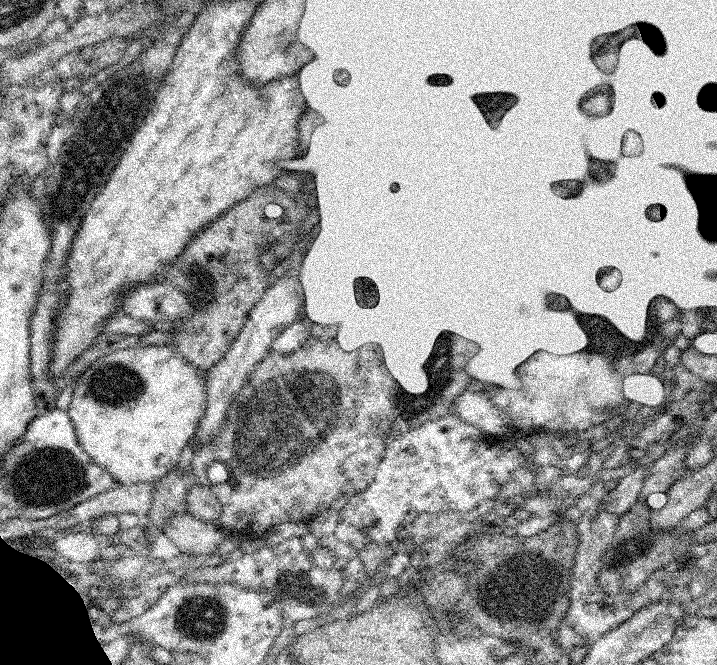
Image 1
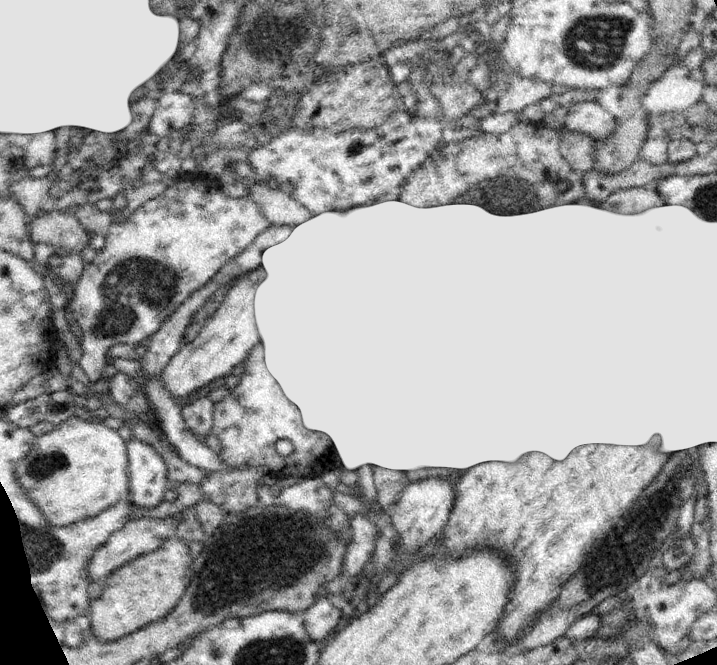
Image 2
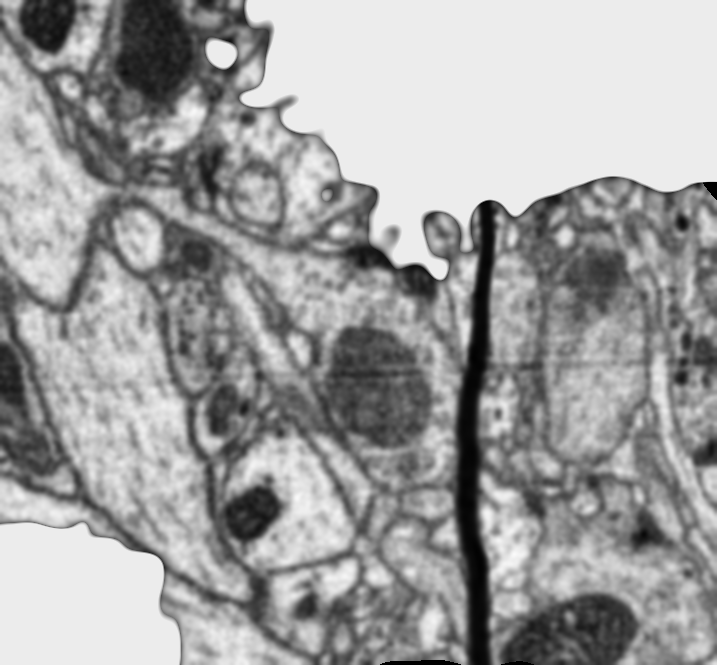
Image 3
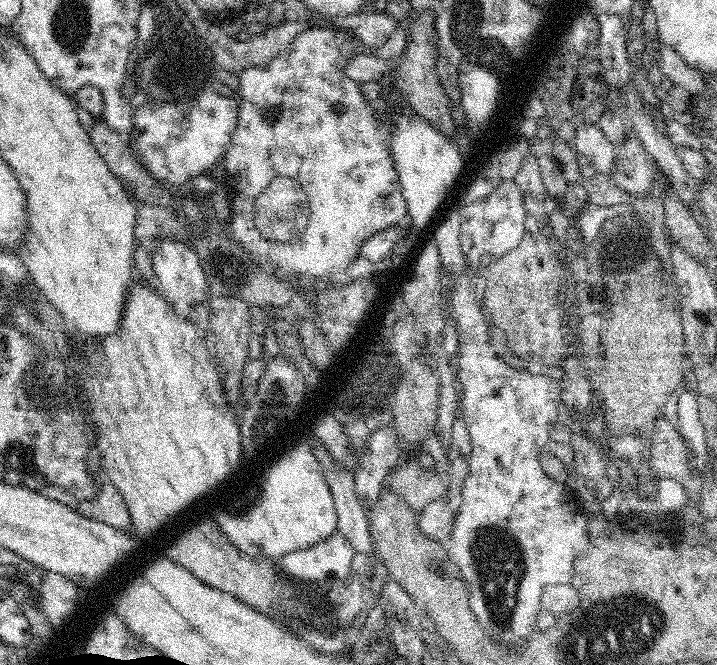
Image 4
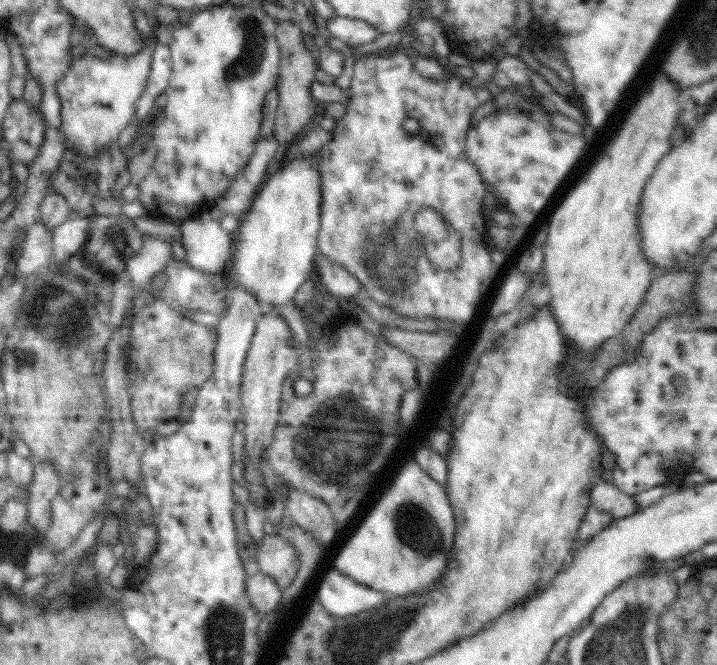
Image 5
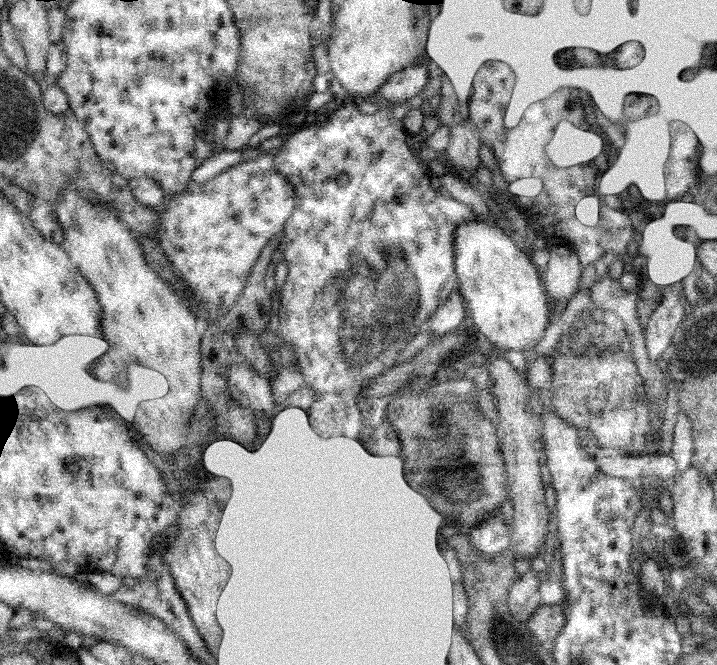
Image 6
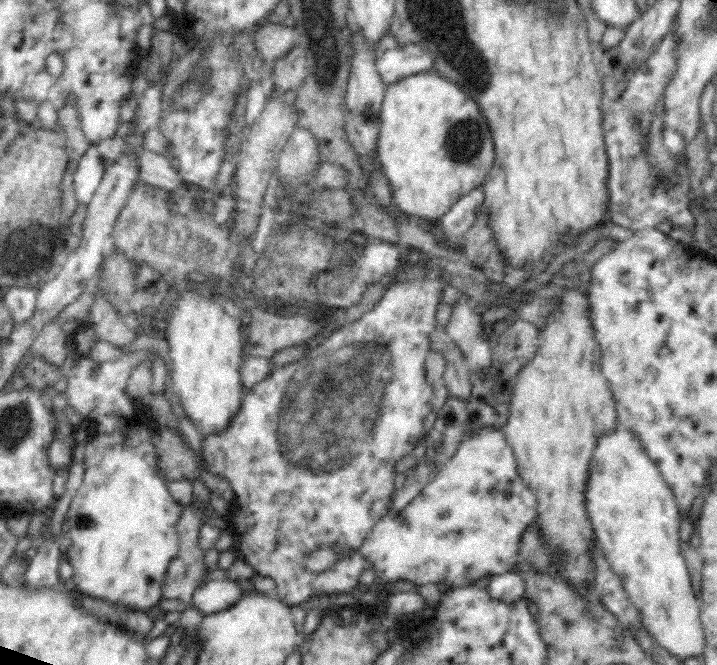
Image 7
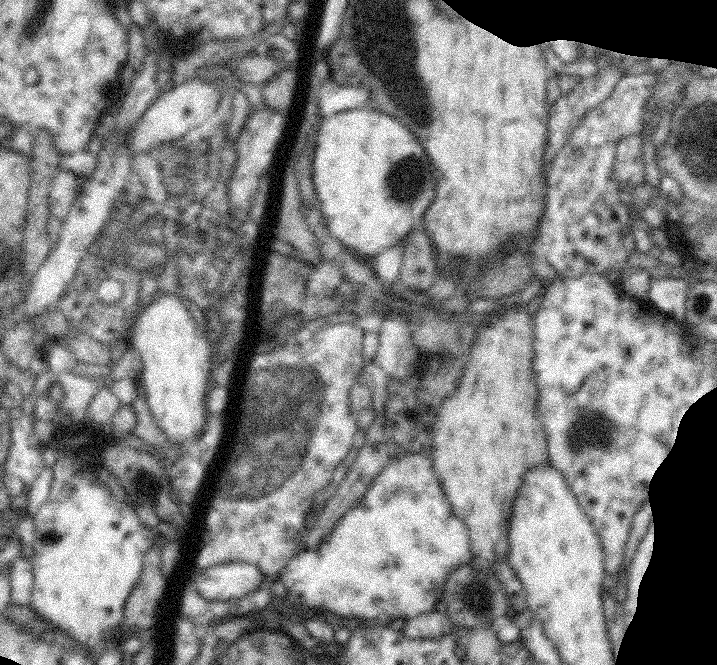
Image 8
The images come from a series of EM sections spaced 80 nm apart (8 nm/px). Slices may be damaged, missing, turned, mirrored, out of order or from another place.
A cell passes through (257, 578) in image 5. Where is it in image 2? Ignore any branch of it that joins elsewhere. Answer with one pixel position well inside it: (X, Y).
(590, 117)

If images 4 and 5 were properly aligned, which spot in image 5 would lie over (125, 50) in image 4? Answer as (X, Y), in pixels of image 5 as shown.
(590, 88)

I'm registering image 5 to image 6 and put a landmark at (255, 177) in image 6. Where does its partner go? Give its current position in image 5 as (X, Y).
(503, 118)

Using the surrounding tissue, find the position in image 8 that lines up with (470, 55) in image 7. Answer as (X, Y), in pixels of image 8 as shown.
(424, 89)

